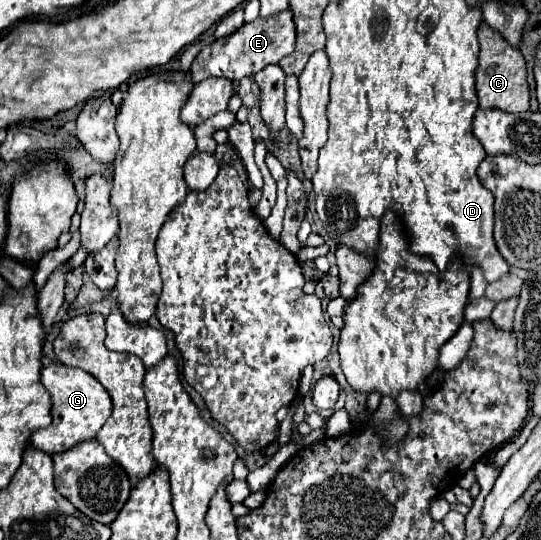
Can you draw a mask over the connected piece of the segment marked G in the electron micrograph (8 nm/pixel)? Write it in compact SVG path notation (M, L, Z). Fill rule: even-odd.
M49 364L41 370L41 382L51 394L53 422L43 430L33 432L31 444L51 456L57 452L65 452L83 440L95 438L99 428L111 416L113 410L111 396L107 394L107 390L101 386L99 380L95 380L89 372L81 368L71 368L65 364Z

